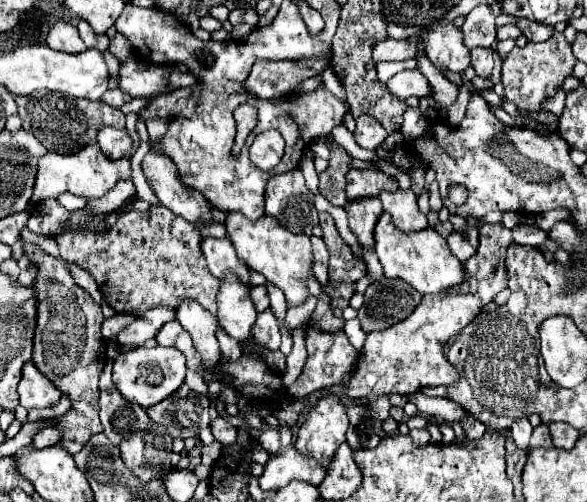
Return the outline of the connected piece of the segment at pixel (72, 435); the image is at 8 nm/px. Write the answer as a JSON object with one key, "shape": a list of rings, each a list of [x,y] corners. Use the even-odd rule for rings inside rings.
{"shape":[[[26,245],[24,251],[32,263],[40,265],[40,273],[34,281],[36,297],[40,297],[40,303],[32,361],[38,371],[44,373],[72,403],[70,411],[54,419],[44,419],[42,423],[52,423],[52,427],[62,433],[62,439],[58,443],[70,453],[76,453],[80,451],[80,447],[84,447],[90,435],[102,431],[102,423],[98,417],[98,379],[108,361],[106,339],[102,337],[100,329],[104,315],[90,293],[74,283],[70,271],[62,261],[44,253],[38,245]]]}

